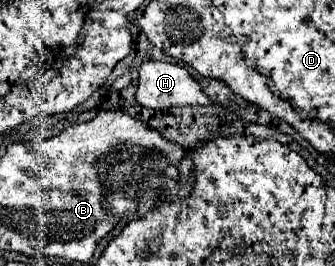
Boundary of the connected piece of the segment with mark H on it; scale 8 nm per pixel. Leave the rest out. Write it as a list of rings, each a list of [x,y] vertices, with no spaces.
[[[145,61],[139,69],[139,85],[135,99],[139,105],[149,109],[169,109],[169,107],[191,107],[191,105],[215,105],[213,99],[209,99],[201,85],[189,75],[185,67],[179,67],[177,63],[165,63],[165,61]]]

